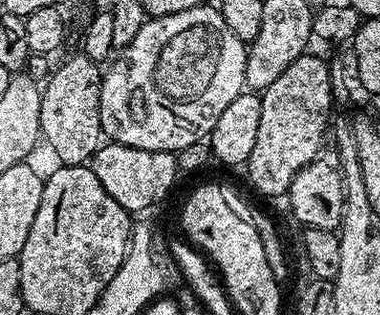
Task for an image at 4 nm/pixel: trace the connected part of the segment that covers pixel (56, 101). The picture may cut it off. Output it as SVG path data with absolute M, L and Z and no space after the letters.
M76 53L52 68L51 74L41 87L41 139L49 142L58 164L79 167L88 164L94 153L101 148L103 132L99 117L102 68L95 60Z

